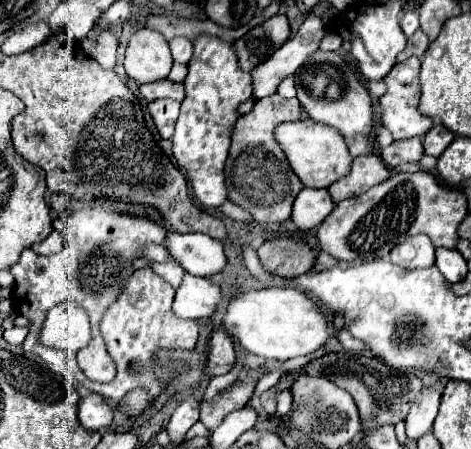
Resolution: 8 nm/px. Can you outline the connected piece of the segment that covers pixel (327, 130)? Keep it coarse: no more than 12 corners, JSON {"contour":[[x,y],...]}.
{"contour":[[310,118],[274,130],[304,186],[350,172],[346,140]]}

